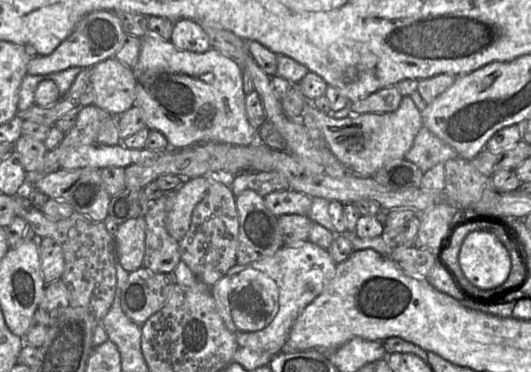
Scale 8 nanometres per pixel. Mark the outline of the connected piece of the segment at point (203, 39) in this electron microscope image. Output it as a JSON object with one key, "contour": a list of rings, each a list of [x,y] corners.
{"contour":[[[179,19],[174,22],[170,42],[177,49],[196,53],[204,53],[211,48],[209,38],[202,27],[190,19]]]}

